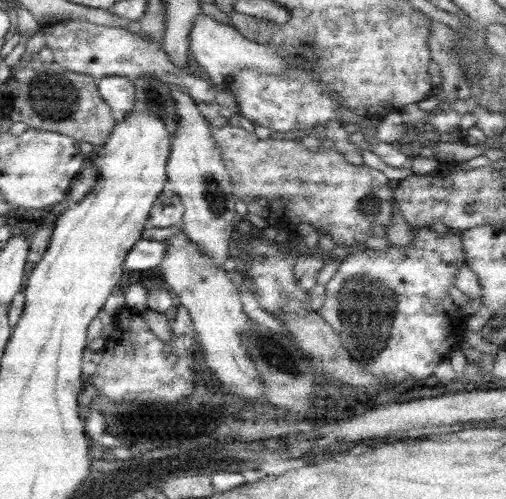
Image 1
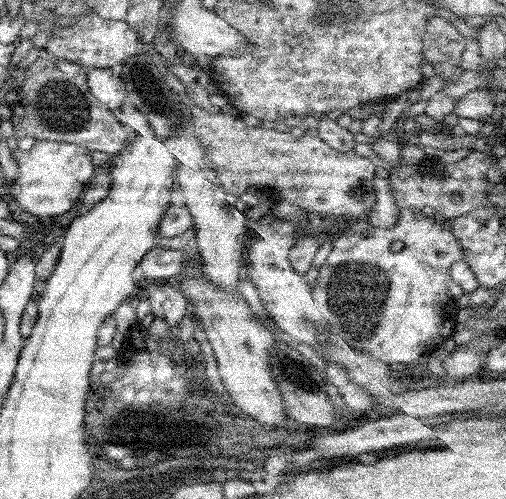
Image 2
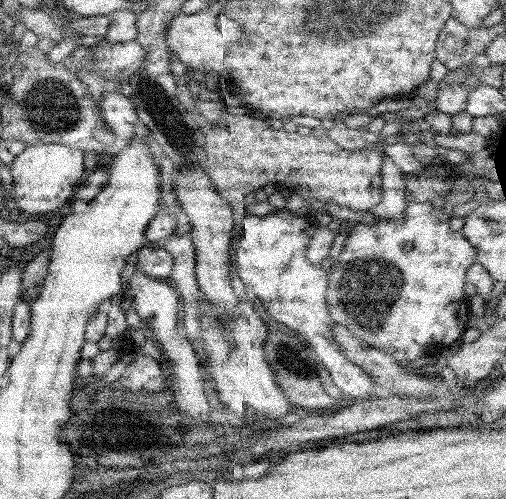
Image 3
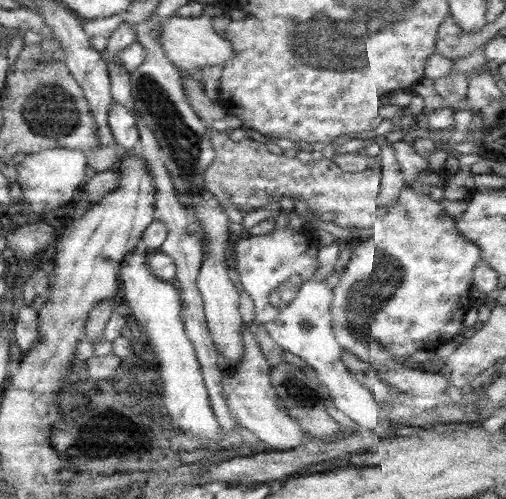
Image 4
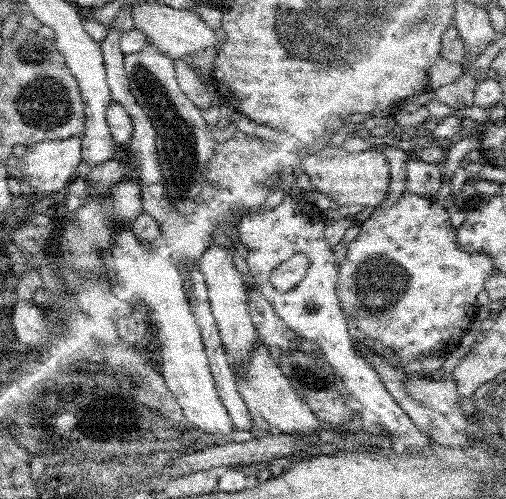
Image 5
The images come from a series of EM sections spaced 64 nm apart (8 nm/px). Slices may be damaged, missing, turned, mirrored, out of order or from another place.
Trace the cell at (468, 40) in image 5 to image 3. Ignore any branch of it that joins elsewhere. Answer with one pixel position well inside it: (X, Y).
(471, 1)

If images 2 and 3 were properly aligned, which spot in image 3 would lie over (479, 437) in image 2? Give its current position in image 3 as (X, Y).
(490, 437)

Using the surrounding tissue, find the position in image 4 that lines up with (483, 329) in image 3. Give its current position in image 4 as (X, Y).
(482, 325)

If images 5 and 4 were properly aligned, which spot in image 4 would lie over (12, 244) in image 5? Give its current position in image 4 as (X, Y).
(18, 253)

